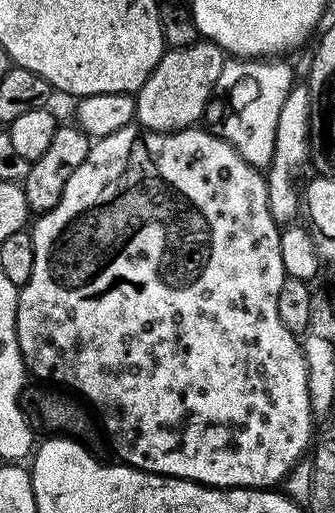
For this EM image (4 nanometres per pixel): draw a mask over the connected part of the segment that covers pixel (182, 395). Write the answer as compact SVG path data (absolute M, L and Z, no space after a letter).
M134 122L123 126L123 130L115 130L115 134L107 134L94 139L90 143L89 153L83 166L79 166L79 170L75 170L75 174L71 174L71 178L63 186L63 198L59 198L59 202L54 208L40 213L32 221L31 235L35 242L35 267L31 270L31 278L25 284L20 285L17 294L17 337L28 375L30 377L38 376L41 379L38 381L52 382L54 385L65 390L72 390L78 397L84 398L88 407L95 413L96 419L97 416L101 419L101 424L105 427L105 432L109 435L114 450L117 451L116 459L128 464L131 468L137 468L140 472L153 472L156 476L174 476L180 480L193 480L207 488L268 488L273 490L285 480L293 468L302 463L304 456L301 455L305 451L305 455L310 451L311 441L315 436L315 428L313 432L315 413L311 406L311 394L307 390L305 350L302 341L279 318L279 294L286 275L283 270L283 258L279 255L281 228L275 222L275 218L271 218L271 210L267 206L265 182L266 177L263 175L262 169L251 167L230 144L223 142L223 138L219 138L204 127L194 126L178 132L150 132Z

